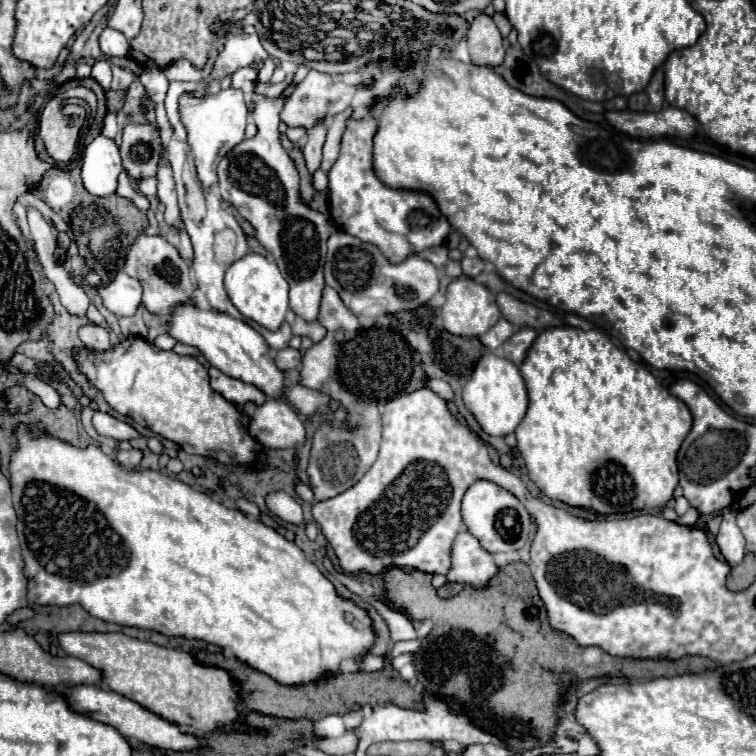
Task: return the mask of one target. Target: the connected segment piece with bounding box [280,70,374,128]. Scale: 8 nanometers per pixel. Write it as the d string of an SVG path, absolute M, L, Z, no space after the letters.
M310 70L310 74L298 84L296 92L292 94L292 98L286 100L284 110L280 114L280 120L286 122L288 126L304 126L304 128L312 128L320 118L330 118L342 110L348 108L352 96L364 88L364 86L372 86L372 74L370 72L356 72L352 74L352 78L348 82L340 82L334 80L334 76L318 72L318 70Z

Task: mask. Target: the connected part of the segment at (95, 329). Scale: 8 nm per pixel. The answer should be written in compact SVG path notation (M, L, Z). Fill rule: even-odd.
M84 324L78 328L78 336L86 346L90 346L94 350L108 350L110 348L110 334L102 326Z

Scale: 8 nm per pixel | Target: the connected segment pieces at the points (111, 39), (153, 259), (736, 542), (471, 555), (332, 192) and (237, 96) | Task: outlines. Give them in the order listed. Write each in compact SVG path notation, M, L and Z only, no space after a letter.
M112 28L102 30L100 48L108 56L128 56L128 52L130 52L130 44L128 44L126 36L118 30L112 30Z
M138 236L124 252L124 270L142 284L142 304L156 314L168 314L176 302L190 302L190 266L176 254L176 248L162 236Z
M726 510L722 516L722 524L720 524L720 532L716 536L716 544L722 552L722 556L726 558L728 564L738 564L742 562L746 548L744 548L744 536L734 520L734 512Z
M466 530L456 534L450 558L452 566L446 574L450 582L484 586L484 582L488 582L488 578L492 578L492 574L498 570L492 554L488 554Z
M372 114L360 120L348 120L342 136L340 158L328 170L330 214L340 230L360 238L362 242L372 242L382 254L388 254L392 262L402 262L410 254L444 244L452 226L430 194L390 188L378 180L372 166L372 138L378 132L378 126L380 120Z
M208 82L206 94L204 96L194 96L194 94L182 94L178 100L180 108L180 120L182 126L186 128L186 138L188 144L202 144L194 154L198 178L204 188L210 188L218 182L216 178L216 166L226 156L236 144L244 140L244 128L246 128L246 118L248 118L248 108L244 100L244 92L236 90L232 86L222 88L218 82Z

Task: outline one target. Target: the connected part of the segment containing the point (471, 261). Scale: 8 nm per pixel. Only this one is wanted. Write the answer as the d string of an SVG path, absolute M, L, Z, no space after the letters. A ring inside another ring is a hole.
M464 256L462 258L462 270L464 270L464 276L474 278L484 270L484 260L480 256Z

